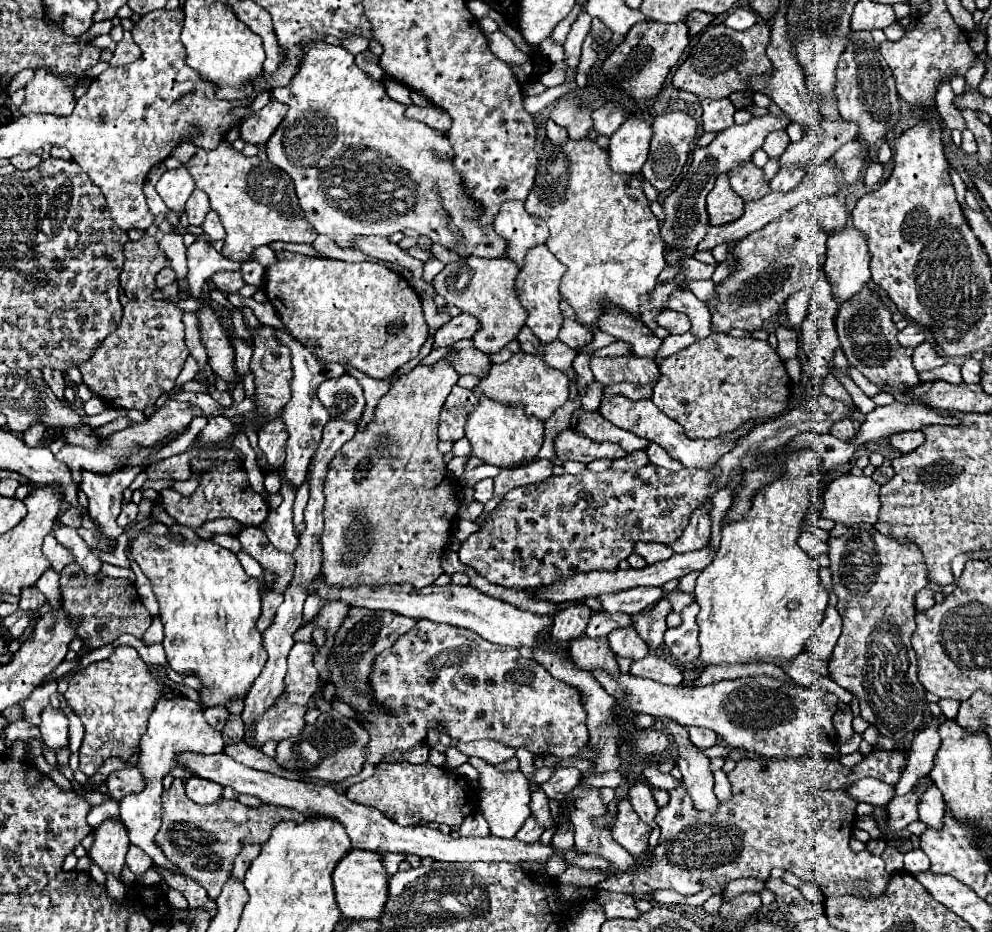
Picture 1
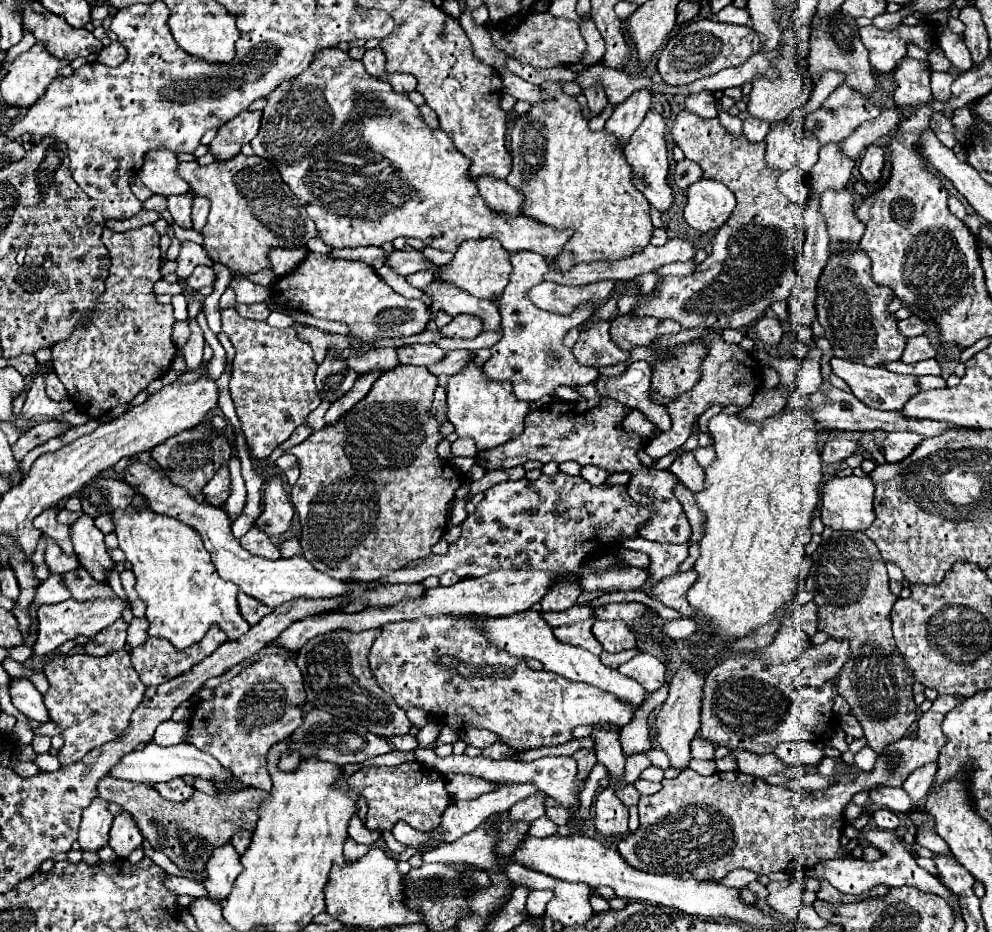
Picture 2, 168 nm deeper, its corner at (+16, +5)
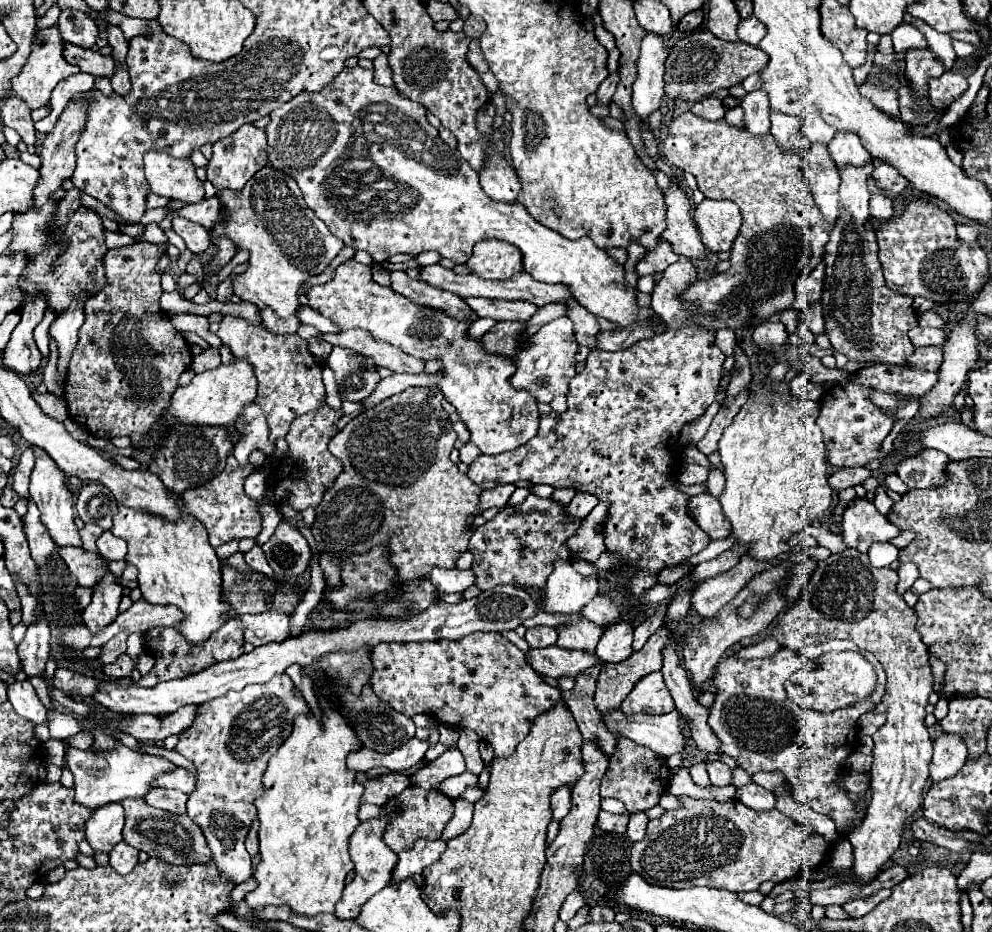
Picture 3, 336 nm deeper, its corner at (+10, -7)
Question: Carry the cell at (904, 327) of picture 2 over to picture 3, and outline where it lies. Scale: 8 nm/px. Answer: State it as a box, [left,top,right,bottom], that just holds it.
[908,328,946,346]

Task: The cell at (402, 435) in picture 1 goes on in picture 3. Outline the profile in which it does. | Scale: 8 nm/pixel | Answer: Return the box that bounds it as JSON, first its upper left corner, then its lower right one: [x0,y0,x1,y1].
[312,388,482,588]

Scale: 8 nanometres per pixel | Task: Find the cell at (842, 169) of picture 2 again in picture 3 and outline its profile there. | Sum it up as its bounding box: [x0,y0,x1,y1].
[828,132,870,168]

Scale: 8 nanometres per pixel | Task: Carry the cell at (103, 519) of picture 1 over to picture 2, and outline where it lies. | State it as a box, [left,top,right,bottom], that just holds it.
[70,512,114,580]

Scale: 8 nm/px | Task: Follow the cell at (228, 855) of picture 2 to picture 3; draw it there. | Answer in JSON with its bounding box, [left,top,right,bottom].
[176,676,308,884]

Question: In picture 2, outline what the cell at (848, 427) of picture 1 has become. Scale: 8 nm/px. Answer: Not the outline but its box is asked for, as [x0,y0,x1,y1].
[822,430,856,464]

